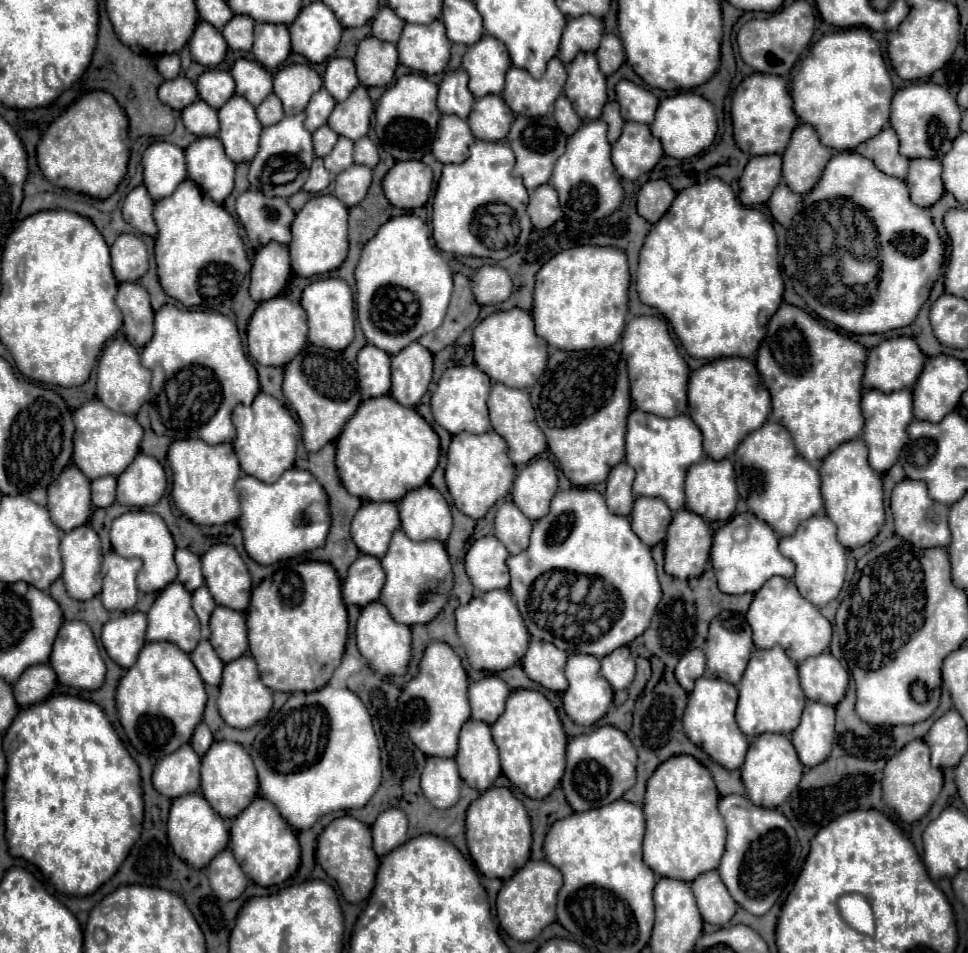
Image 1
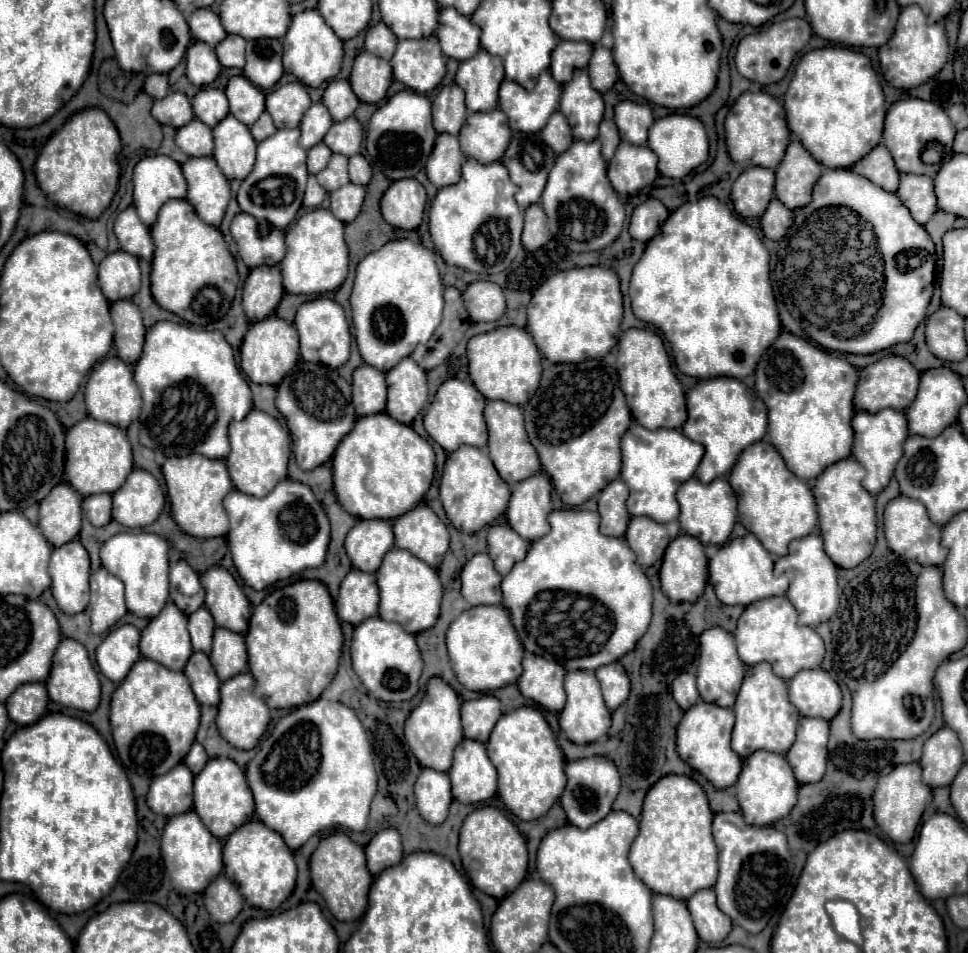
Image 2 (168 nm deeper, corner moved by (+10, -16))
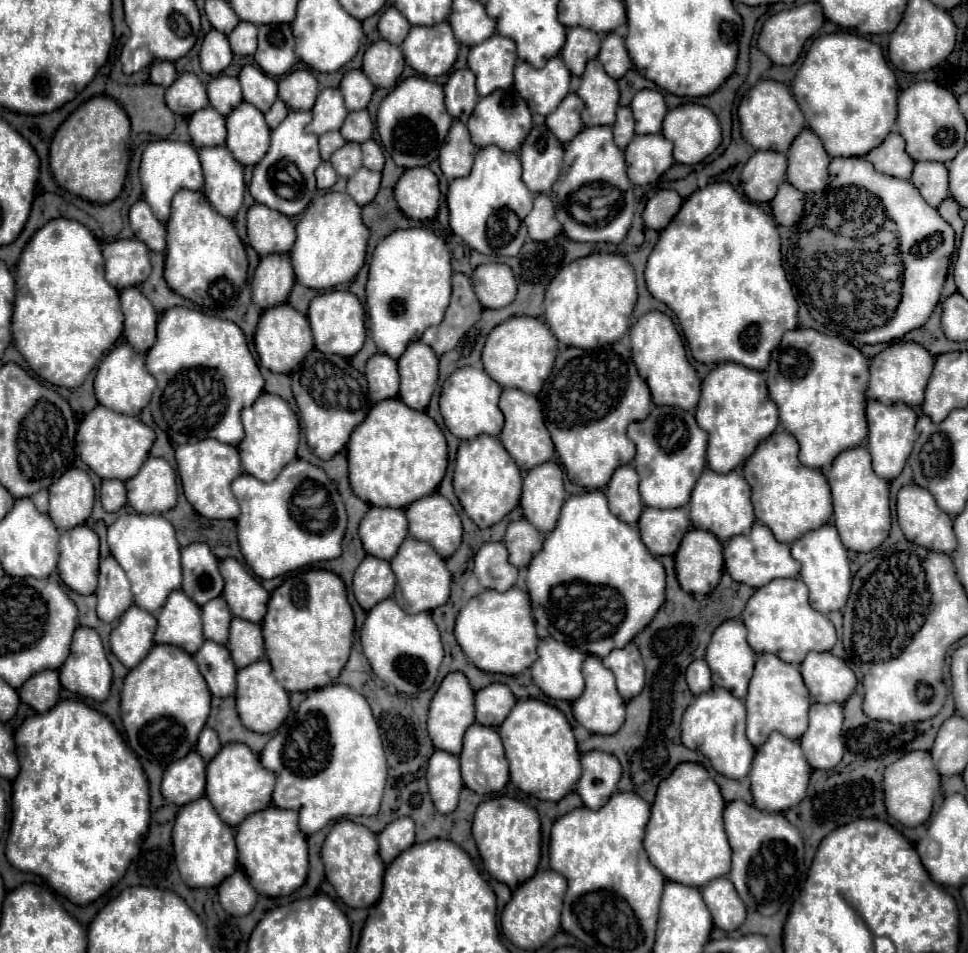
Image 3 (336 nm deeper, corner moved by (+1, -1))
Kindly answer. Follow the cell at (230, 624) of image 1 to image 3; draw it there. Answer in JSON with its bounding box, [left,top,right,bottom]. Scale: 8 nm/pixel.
[227,617,263,669]

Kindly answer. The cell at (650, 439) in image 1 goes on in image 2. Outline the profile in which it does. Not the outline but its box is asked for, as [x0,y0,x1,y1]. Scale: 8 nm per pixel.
[620,424,702,524]

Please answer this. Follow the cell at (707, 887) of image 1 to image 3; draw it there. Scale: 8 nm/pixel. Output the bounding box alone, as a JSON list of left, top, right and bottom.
[701,877,745,931]

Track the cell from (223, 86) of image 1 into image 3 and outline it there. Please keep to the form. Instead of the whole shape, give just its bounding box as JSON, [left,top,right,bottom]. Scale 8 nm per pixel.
[207,75,243,115]

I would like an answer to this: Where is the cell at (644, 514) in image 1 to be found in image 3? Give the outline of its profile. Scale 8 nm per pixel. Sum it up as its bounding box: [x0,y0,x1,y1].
[639,507,689,555]

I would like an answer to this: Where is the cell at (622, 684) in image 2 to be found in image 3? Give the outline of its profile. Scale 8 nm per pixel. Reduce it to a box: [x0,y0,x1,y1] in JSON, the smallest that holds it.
[601,643,645,701]

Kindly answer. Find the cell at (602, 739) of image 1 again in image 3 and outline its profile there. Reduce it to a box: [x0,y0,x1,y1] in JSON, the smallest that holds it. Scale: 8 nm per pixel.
[577,751,621,809]

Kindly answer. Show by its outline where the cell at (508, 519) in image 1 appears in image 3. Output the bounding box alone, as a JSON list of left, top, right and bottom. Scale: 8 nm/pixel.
[503,519,543,567]

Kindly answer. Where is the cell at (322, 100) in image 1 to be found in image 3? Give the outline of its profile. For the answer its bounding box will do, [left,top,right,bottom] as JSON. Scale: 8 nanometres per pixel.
[307,89,347,135]

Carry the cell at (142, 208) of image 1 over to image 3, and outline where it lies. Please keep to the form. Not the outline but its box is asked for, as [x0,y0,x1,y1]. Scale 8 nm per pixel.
[129,199,165,251]

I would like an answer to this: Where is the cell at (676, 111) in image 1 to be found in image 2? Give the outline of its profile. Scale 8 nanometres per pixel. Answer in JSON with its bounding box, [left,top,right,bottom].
[648,114,708,178]

